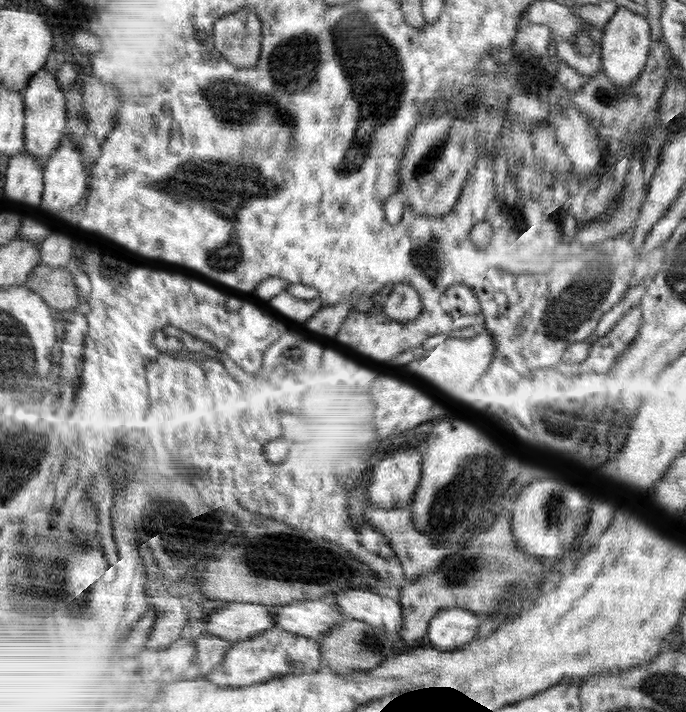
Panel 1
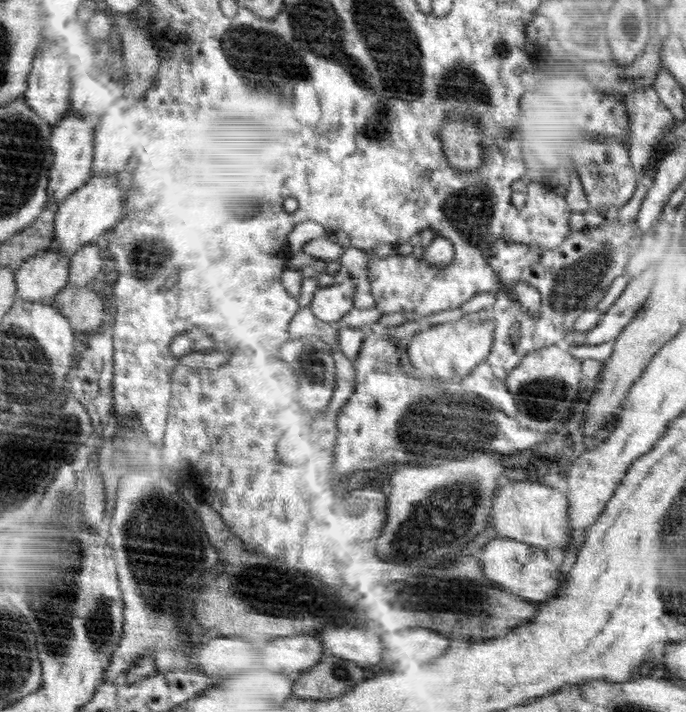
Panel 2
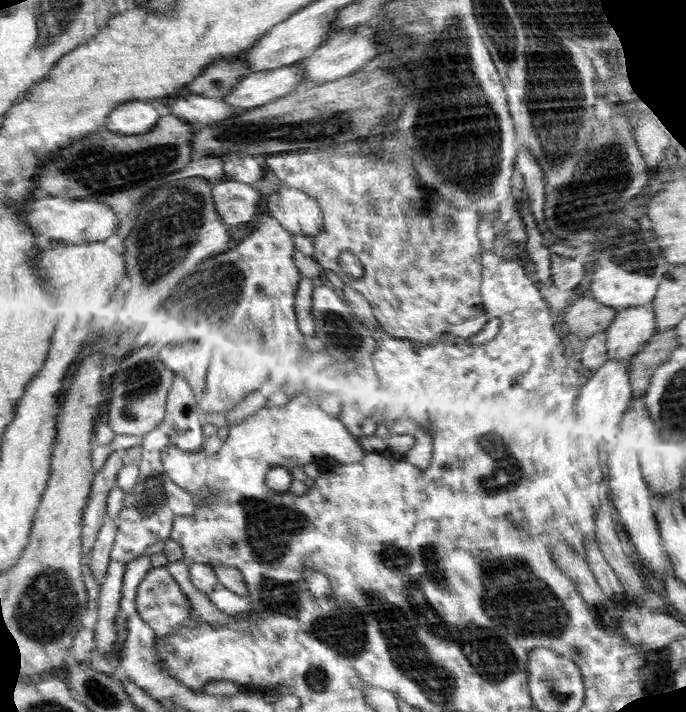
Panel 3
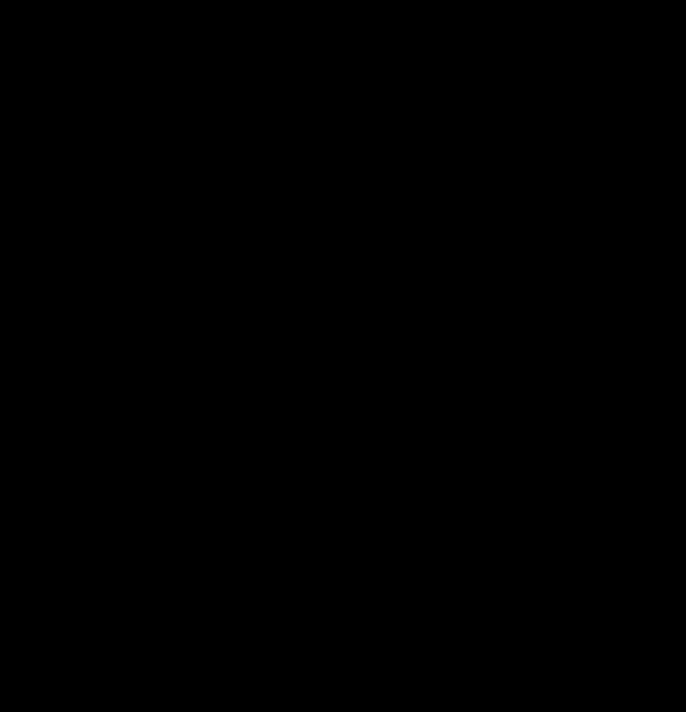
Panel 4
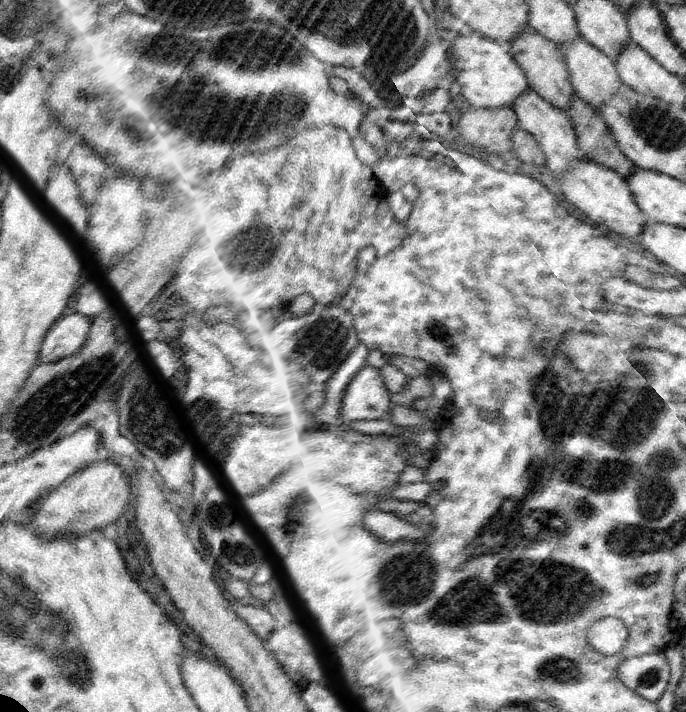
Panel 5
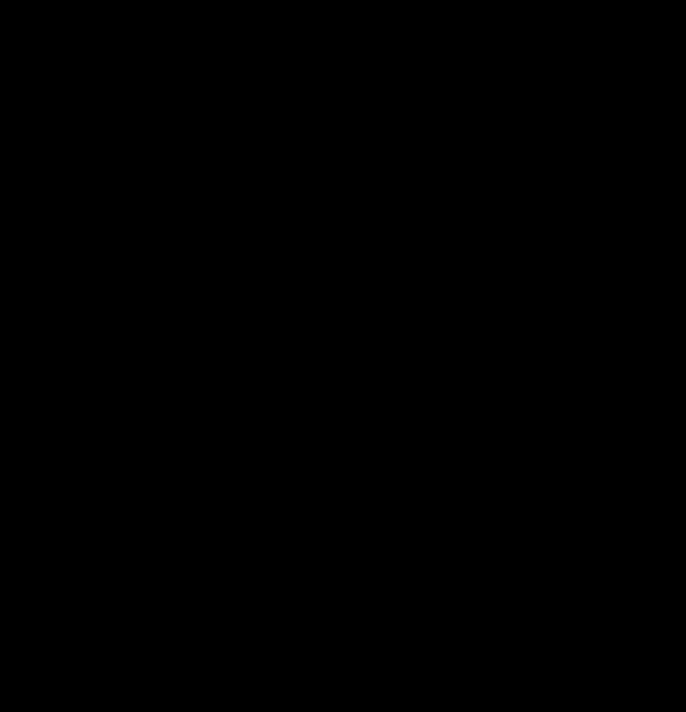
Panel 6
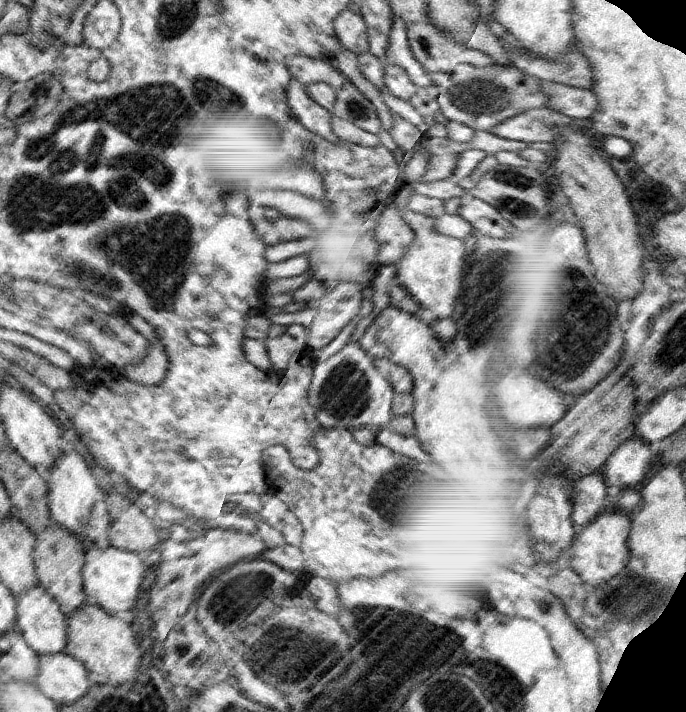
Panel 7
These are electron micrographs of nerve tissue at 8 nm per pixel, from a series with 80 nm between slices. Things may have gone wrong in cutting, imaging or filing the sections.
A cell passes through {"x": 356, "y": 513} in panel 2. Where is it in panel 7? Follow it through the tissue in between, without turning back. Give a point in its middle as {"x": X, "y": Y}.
{"x": 525, "y": 402}

